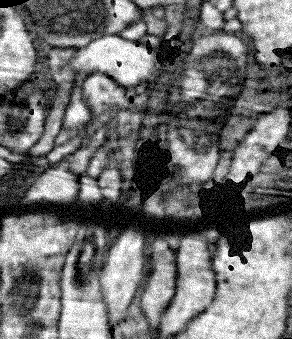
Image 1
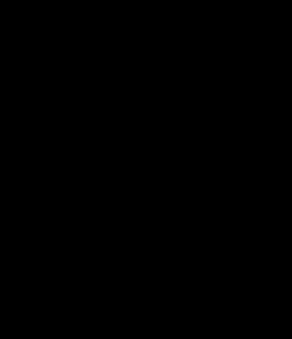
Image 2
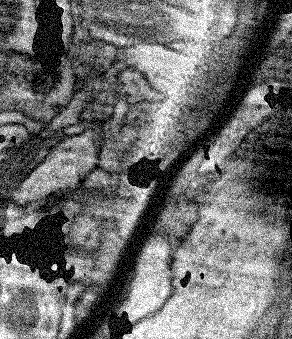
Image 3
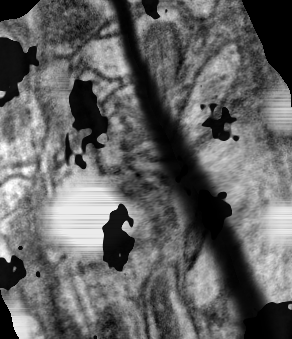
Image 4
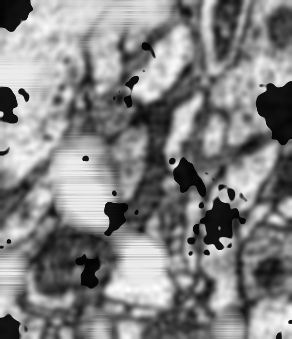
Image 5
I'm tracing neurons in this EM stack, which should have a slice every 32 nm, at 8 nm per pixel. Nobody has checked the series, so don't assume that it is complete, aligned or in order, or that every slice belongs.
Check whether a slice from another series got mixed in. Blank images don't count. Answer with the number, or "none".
none

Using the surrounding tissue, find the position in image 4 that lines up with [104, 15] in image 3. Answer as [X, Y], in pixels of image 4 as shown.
[49, 32]

